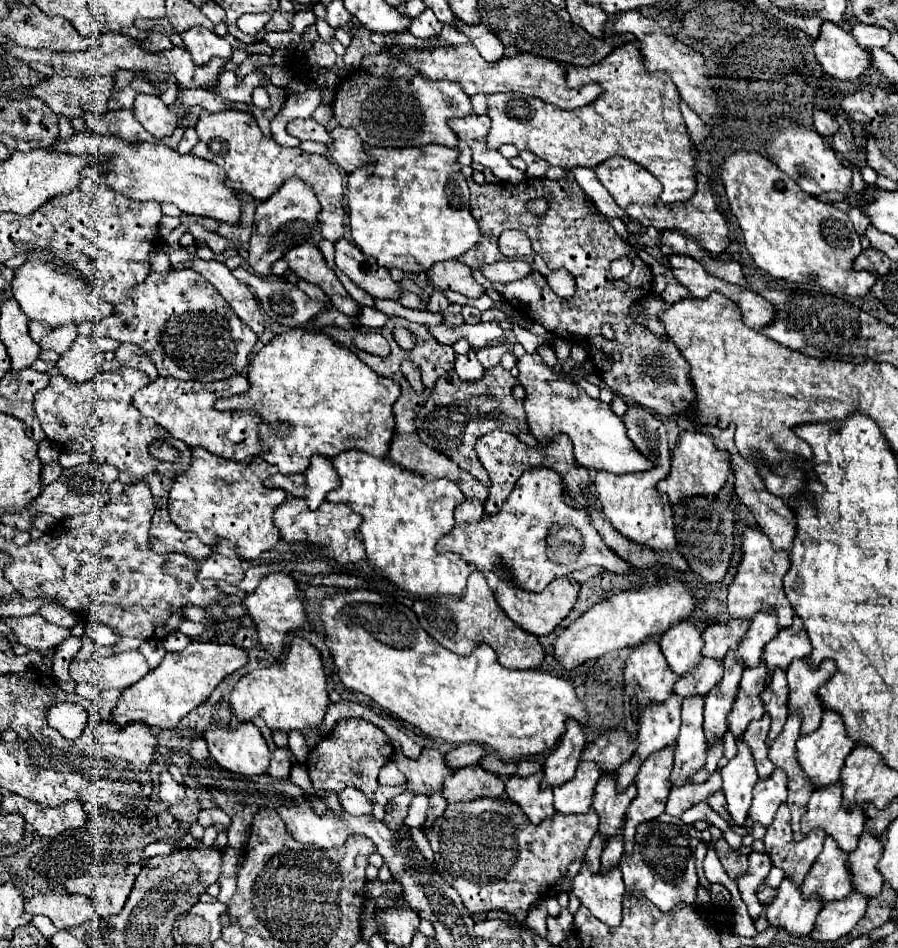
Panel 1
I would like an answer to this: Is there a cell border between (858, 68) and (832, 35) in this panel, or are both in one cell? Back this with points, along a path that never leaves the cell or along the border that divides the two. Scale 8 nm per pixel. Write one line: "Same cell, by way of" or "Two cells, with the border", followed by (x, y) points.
Same cell, by way of (850, 50)

